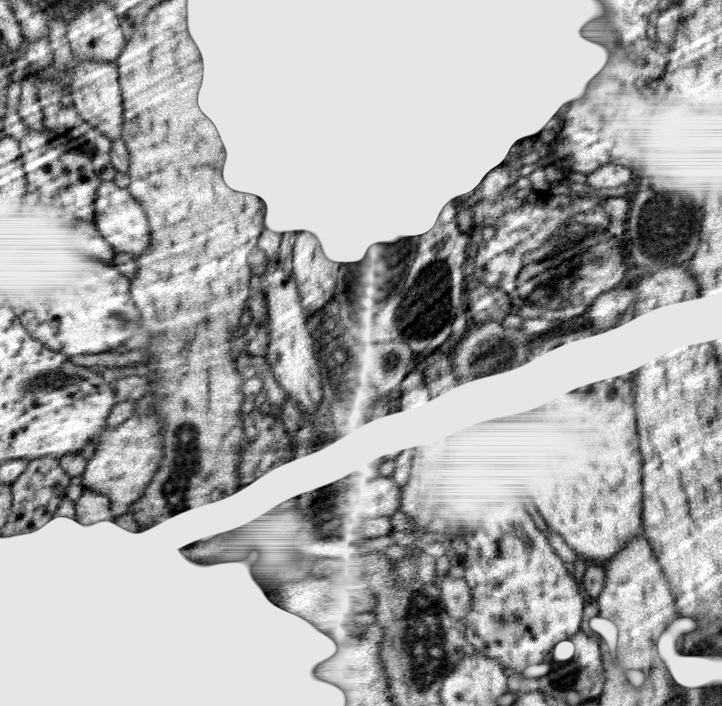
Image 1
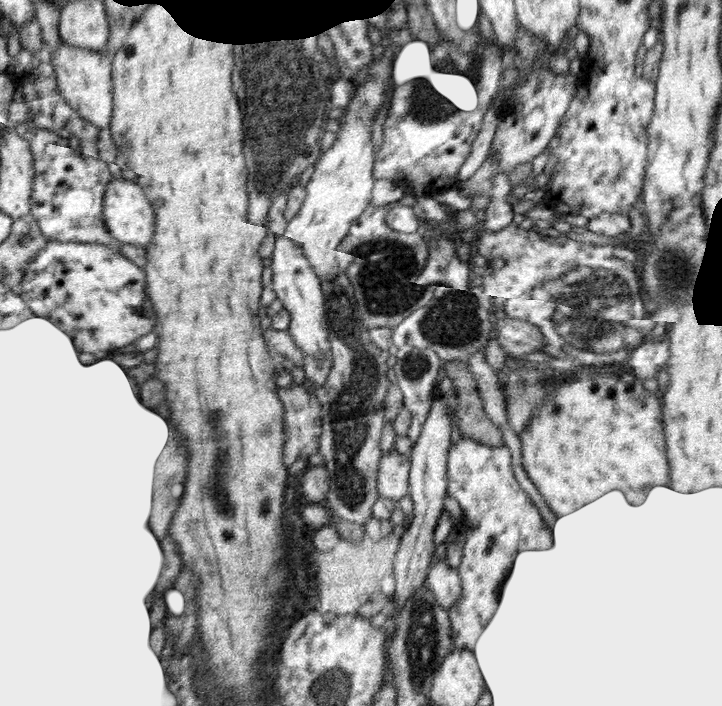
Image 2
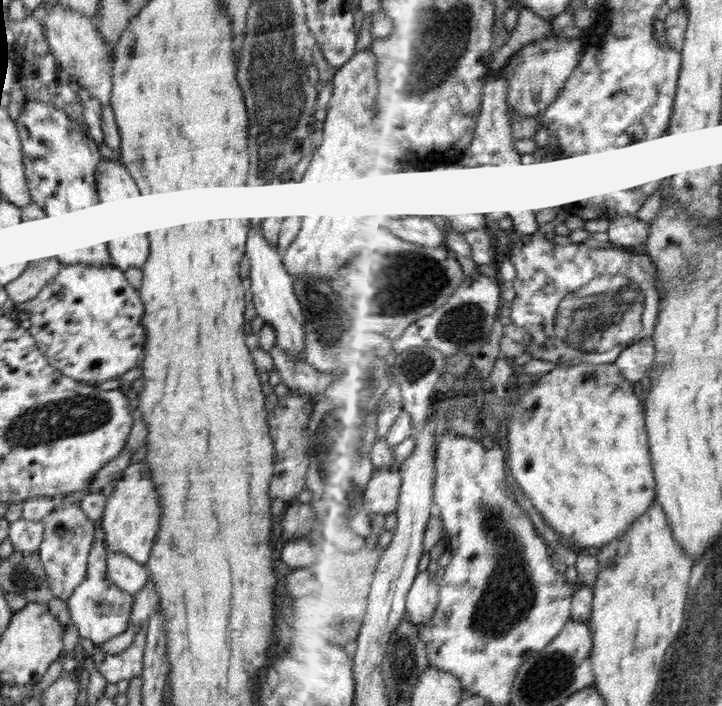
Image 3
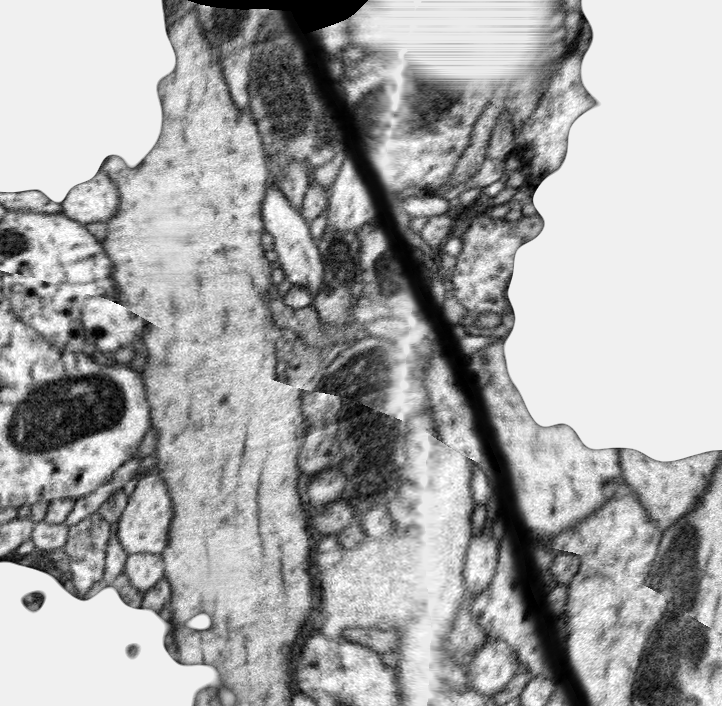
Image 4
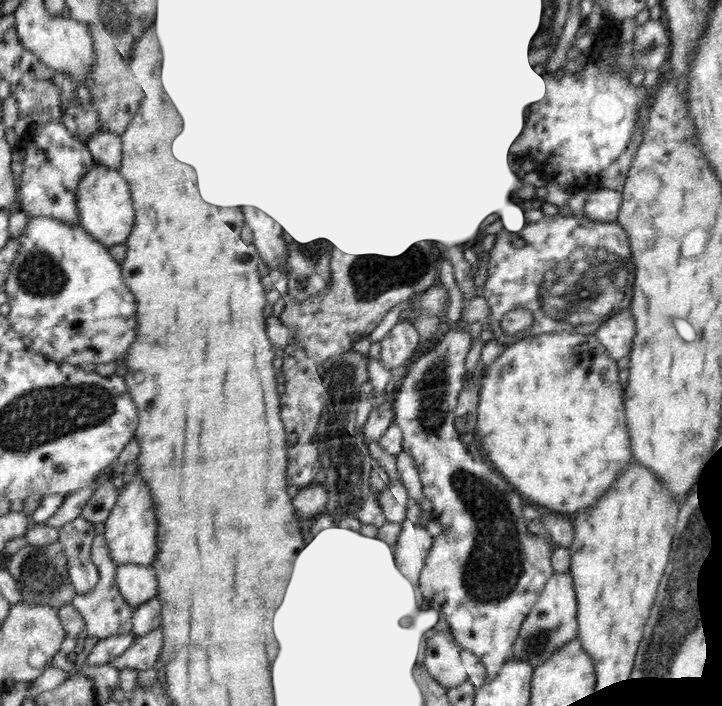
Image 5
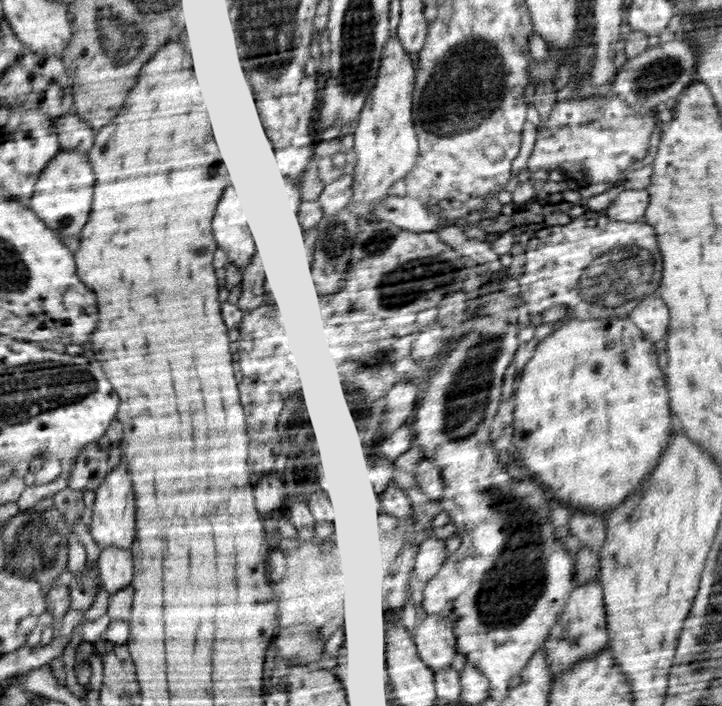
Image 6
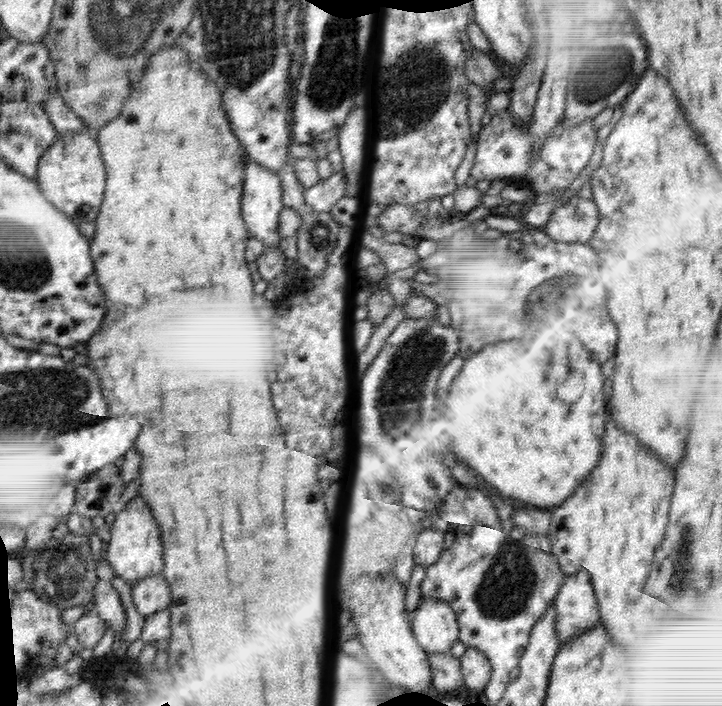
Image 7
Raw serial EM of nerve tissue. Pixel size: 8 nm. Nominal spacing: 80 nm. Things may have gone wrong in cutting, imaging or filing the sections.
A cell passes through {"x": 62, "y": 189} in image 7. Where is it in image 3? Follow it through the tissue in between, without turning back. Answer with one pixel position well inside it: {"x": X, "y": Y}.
{"x": 129, "y": 241}

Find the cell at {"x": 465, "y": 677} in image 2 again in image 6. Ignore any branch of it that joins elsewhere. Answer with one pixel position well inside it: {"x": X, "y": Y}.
{"x": 435, "y": 643}

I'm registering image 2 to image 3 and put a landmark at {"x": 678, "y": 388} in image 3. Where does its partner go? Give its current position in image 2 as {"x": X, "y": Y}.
{"x": 692, "y": 387}

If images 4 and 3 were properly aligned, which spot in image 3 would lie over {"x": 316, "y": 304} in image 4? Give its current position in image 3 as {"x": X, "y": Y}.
{"x": 293, "y": 337}

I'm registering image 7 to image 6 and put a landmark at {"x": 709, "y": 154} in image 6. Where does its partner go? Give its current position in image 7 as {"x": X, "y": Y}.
{"x": 661, "y": 161}

